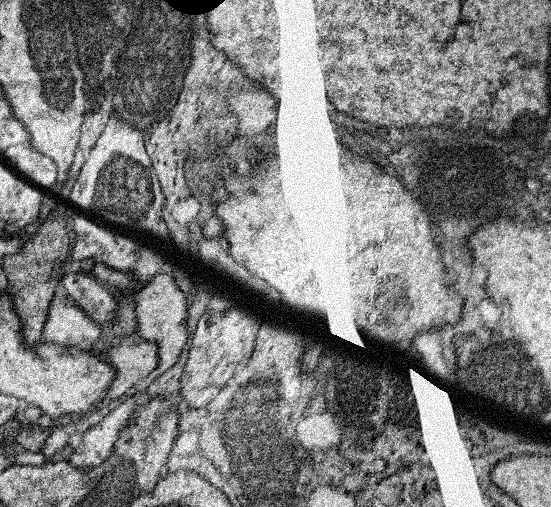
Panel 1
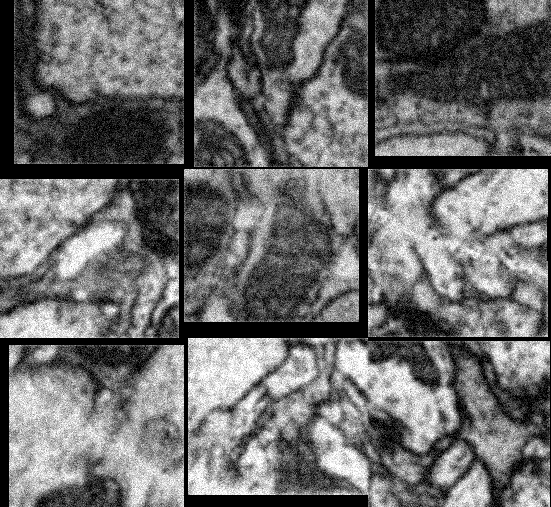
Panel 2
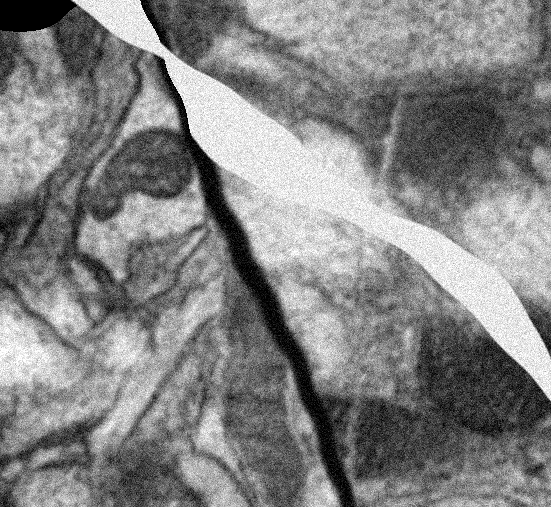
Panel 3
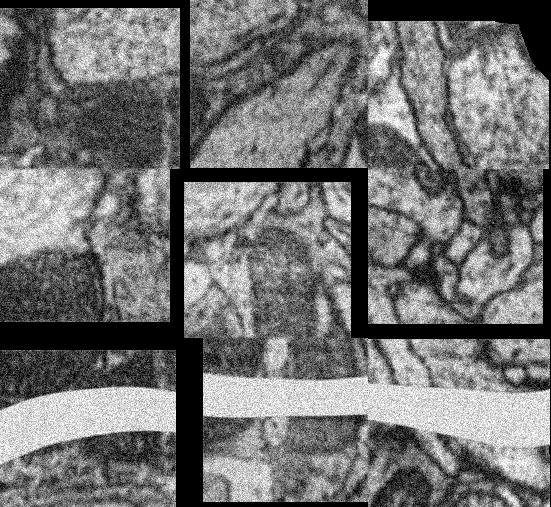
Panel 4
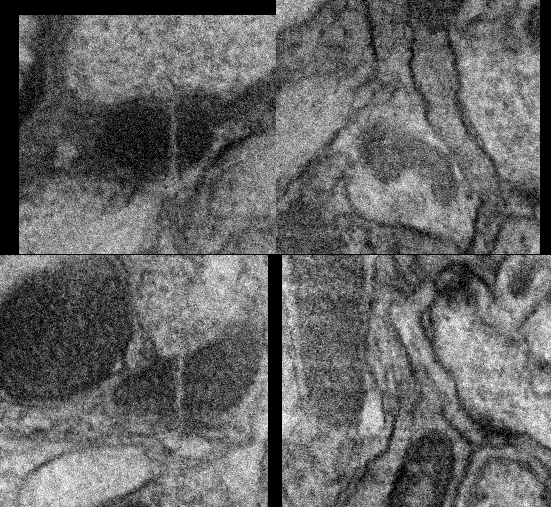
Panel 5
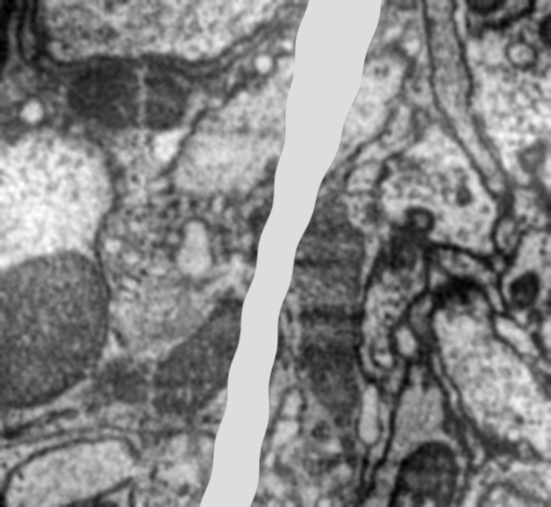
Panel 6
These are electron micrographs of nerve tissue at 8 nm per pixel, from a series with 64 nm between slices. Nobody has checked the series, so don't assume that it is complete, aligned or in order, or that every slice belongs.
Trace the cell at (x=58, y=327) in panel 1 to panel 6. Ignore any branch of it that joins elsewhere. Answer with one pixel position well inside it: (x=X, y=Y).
(x=527, y=286)

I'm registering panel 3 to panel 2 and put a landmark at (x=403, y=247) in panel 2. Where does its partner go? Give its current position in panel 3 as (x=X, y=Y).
(x=158, y=407)

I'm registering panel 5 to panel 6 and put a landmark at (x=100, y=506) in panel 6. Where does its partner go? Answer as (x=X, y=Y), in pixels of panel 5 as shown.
(x=130, y=502)

